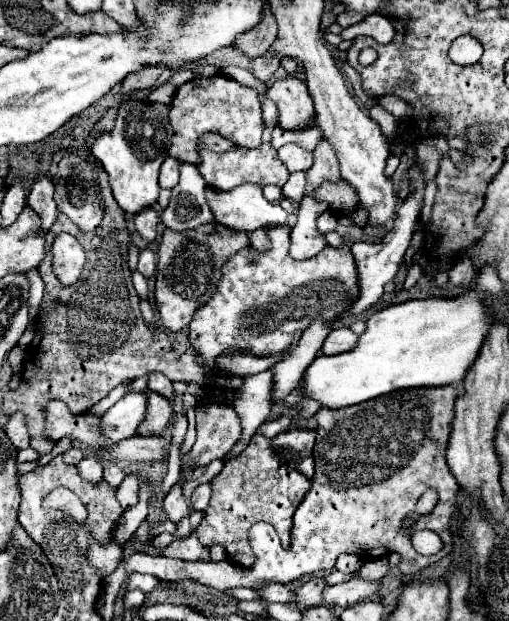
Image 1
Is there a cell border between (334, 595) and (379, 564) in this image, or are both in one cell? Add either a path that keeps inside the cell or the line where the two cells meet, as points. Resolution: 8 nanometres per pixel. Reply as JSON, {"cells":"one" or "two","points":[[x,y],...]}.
{"cells":"two","points":[[352,578],[361,578],[364,580],[371,581],[381,581]]}

